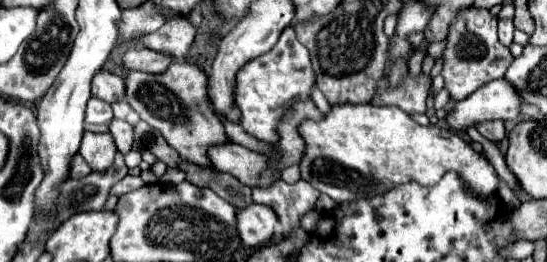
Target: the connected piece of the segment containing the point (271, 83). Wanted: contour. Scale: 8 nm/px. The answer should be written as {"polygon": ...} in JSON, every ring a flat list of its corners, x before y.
{"polygon":[[289,26,279,36,279,42,259,58,247,62,241,66,241,70,235,76,235,96,233,102,239,108,239,124,241,128,255,136,257,140,263,140,267,144,277,142,277,122,283,116,283,110,293,100,305,100,311,96,311,86,315,84,315,74,309,60,309,50,301,42,297,42,295,30]]}

